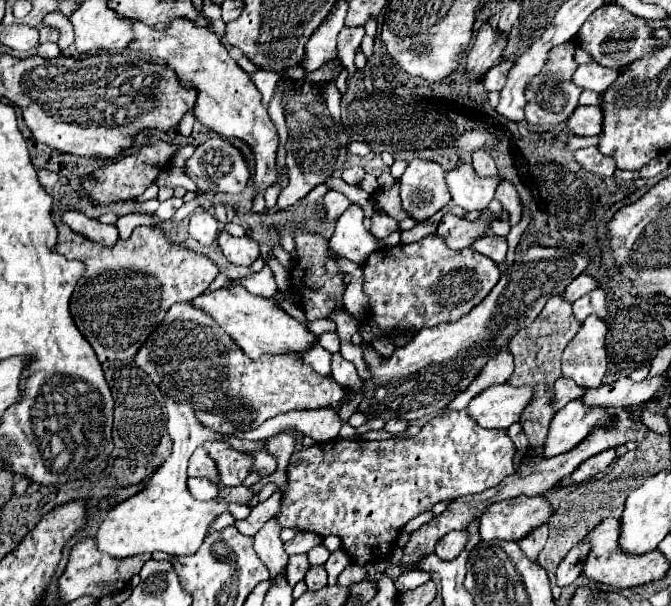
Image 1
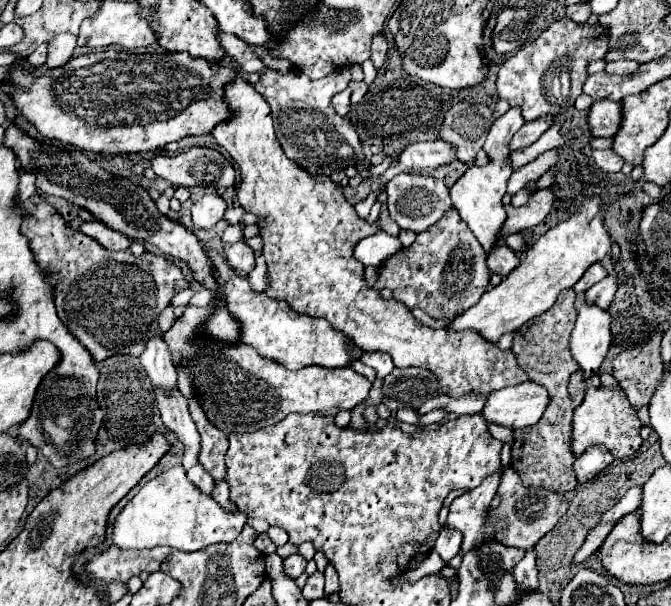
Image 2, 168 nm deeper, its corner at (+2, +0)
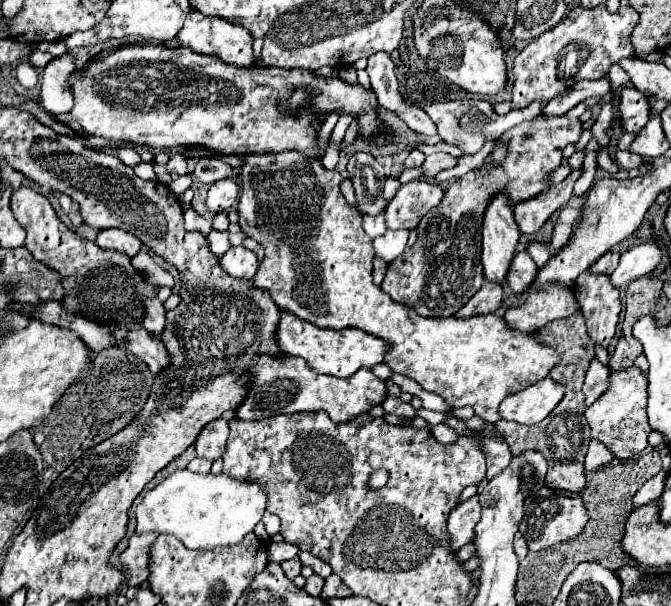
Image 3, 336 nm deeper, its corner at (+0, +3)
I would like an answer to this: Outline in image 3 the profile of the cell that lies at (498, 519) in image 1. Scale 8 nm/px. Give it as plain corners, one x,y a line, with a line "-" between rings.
544,486
536,496
530,496
530,500
526,500
526,512
520,522
520,534
526,538
530,550
538,552
552,544
578,536
586,522
588,522
588,514
580,496
560,496
548,486

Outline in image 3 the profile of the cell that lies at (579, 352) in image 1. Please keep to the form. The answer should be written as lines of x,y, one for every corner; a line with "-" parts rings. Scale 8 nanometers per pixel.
584,272
576,280
574,296
586,318
588,336
594,340
594,344
606,348
614,338
618,314
622,308
618,288
610,284
608,276

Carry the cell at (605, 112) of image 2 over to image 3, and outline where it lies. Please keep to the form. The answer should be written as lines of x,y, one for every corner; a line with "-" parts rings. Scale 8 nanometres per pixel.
628,86
622,88
618,112
620,112
620,118
618,118
620,130
636,134
638,128
642,128
642,124
646,124
646,120
650,116
646,94
636,88
628,88

